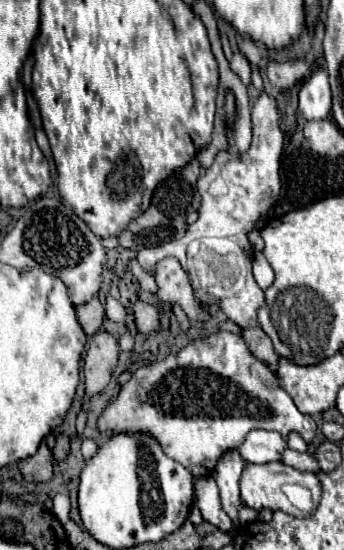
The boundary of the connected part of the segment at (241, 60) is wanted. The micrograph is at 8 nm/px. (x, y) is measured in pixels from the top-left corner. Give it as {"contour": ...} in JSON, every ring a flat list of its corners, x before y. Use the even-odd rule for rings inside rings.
{"contour":[[234,52,234,58,230,60,230,68,240,76,240,80,242,80,246,86,250,84,250,64,248,64,248,60,246,60,244,54]]}

